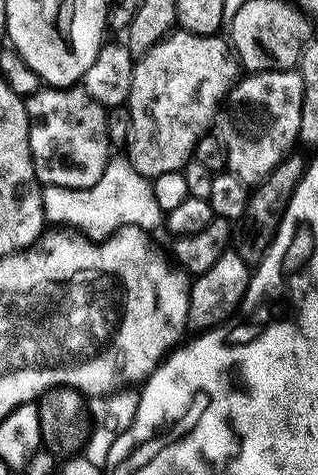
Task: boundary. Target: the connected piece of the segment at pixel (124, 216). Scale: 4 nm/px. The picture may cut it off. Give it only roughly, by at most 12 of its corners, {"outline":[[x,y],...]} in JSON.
{"outline":[[125,155],[99,183],[41,190],[45,220],[95,242],[163,221]]}

